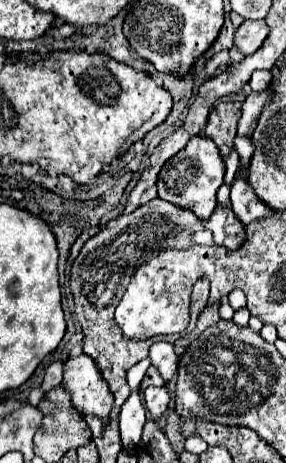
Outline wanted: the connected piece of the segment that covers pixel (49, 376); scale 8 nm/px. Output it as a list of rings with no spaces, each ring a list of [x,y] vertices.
[[[52,363],[52,365],[46,369],[46,375],[44,375],[44,381],[42,381],[42,387],[40,387],[40,389],[42,389],[44,393],[48,393],[50,389],[58,387],[60,381],[62,381],[62,373],[64,373],[62,363]]]

